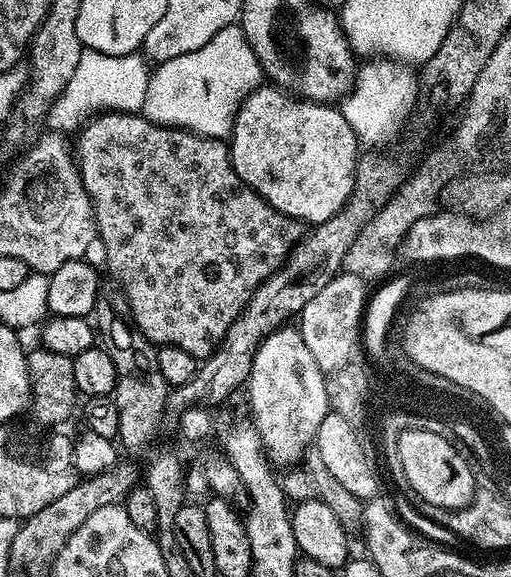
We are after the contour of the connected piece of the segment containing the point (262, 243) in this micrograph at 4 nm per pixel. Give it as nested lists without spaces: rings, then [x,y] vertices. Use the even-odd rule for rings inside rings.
[[[125,112],[99,114],[93,117],[77,133],[77,136],[76,156],[80,161],[82,185],[85,186],[90,200],[94,203],[96,236],[100,244],[102,240],[102,248],[106,251],[106,264],[110,267],[111,274],[118,276],[117,283],[126,296],[136,326],[155,346],[182,348],[195,358],[213,355],[215,349],[228,334],[229,327],[245,310],[246,304],[252,298],[255,290],[278,268],[282,267],[295,244],[303,238],[304,225],[302,221],[293,220],[291,216],[285,216],[283,212],[276,211],[261,194],[247,188],[246,183],[238,177],[232,166],[230,149],[225,139],[200,136],[196,132],[188,132],[181,128],[159,126],[141,114],[127,114]]]

